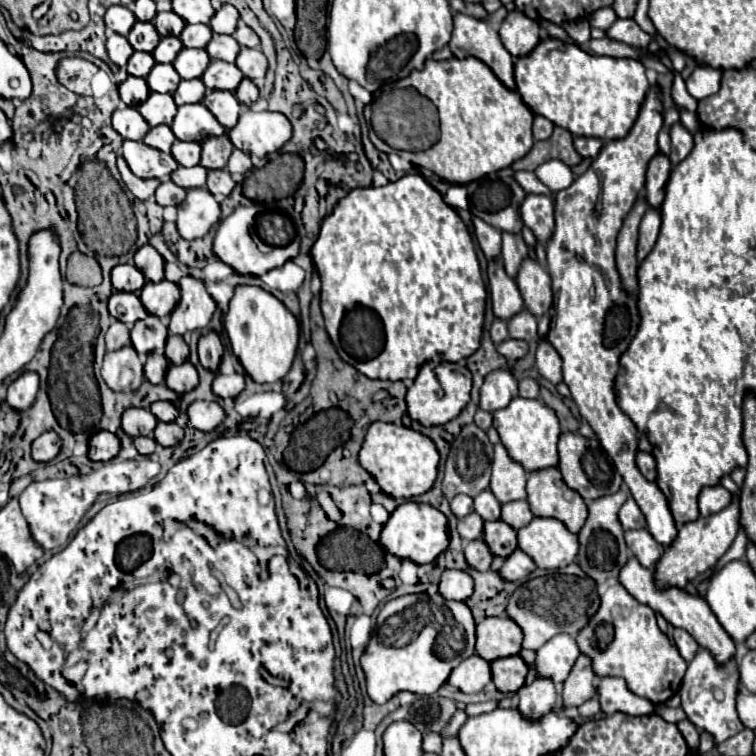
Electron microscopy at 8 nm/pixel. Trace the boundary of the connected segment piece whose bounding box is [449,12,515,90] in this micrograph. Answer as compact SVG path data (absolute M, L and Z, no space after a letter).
M459 12L453 16L453 22L455 22L455 30L449 40L449 48L453 56L455 58L475 56L483 60L495 72L495 76L507 88L513 90L515 88L513 58L501 44L497 30L485 20L477 20Z

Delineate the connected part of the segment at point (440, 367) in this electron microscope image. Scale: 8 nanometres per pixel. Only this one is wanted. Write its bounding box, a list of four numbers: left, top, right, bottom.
[407,362,471,426]

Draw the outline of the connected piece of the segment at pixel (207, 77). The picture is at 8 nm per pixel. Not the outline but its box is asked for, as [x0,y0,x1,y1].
[201,60,243,92]

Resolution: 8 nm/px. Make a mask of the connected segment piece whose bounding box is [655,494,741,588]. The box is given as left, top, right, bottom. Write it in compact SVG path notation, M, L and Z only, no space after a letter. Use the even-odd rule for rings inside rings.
M735 494L731 504L727 508L723 508L717 514L711 514L709 518L699 518L695 522L687 522L679 528L677 540L665 548L665 554L661 556L661 560L655 566L655 578L657 584L661 588L667 586L679 586L685 588L689 580L693 580L697 574L713 568L719 558L727 552L727 548L731 546L731 542L735 540L737 532L739 532L739 496Z

